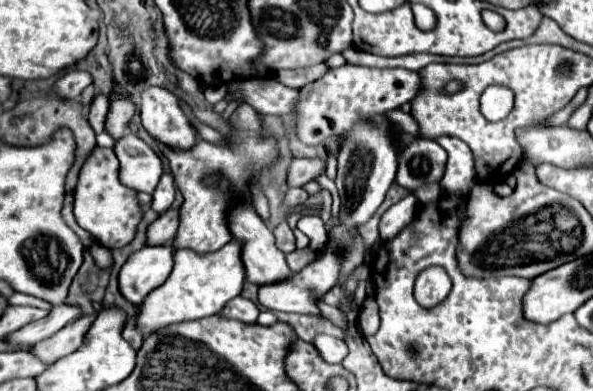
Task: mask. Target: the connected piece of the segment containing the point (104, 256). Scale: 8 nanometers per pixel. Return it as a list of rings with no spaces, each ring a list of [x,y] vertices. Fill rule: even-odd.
[[[94,244],[87,249],[93,256],[99,268],[110,268],[113,265],[111,251],[99,244]]]

